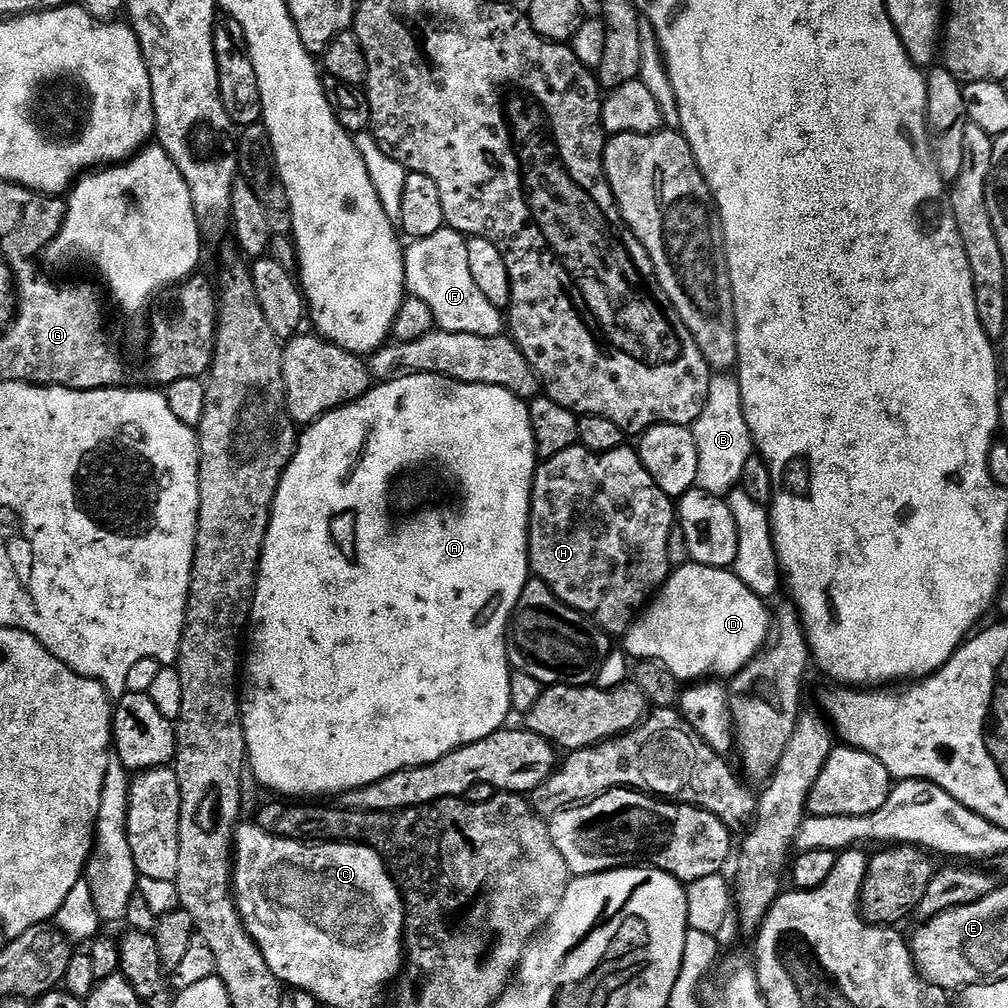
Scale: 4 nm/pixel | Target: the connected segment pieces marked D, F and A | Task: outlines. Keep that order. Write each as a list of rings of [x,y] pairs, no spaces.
[[[684,562],[680,569],[673,571],[662,587],[655,593],[654,599],[637,615],[635,622],[628,629],[622,640],[623,651],[627,652],[633,661],[656,661],[664,665],[676,676],[680,682],[700,682],[705,678],[731,678],[736,676],[744,667],[764,649],[764,643],[768,640],[768,632],[772,628],[773,613],[767,608],[765,601],[750,586],[746,586],[736,577],[735,571],[726,568],[711,568],[691,562]]]
[[[443,226],[430,237],[413,239],[404,248],[404,283],[411,295],[430,306],[437,329],[484,336],[498,336],[505,331],[506,320],[501,309],[495,308],[478,290],[470,274],[466,238],[452,228]]]
[[[434,373],[403,374],[397,380],[377,383],[353,404],[344,404],[332,412],[327,412],[326,415],[307,425],[299,433],[296,452],[282,474],[276,497],[272,503],[272,517],[268,522],[264,538],[264,549],[260,555],[256,578],[256,591],[252,597],[250,617],[252,637],[249,640],[247,637],[246,640],[248,661],[245,664],[243,661],[242,664],[242,691],[239,693],[239,698],[240,715],[244,718],[244,737],[248,747],[246,760],[250,765],[251,775],[252,772],[256,775],[258,783],[265,784],[266,787],[273,788],[274,791],[281,792],[284,796],[292,796],[284,798],[320,798],[316,796],[328,796],[331,792],[333,794],[348,792],[351,788],[361,788],[370,782],[378,782],[403,768],[417,768],[423,764],[438,762],[438,758],[450,754],[455,748],[478,742],[503,729],[509,723],[507,722],[508,715],[512,716],[514,712],[510,700],[510,684],[514,672],[508,662],[508,622],[512,619],[514,606],[530,579],[528,519],[532,509],[532,479],[536,476],[537,467],[538,457],[534,430],[530,426],[528,404],[523,399],[510,390],[499,388],[496,385],[463,384],[450,377],[436,376]]]

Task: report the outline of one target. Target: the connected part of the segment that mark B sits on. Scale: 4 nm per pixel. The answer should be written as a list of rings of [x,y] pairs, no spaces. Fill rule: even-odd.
[[[732,374],[713,375],[702,414],[691,425],[694,442],[697,443],[698,472],[695,487],[706,494],[724,498],[738,487],[742,469],[754,455],[752,431],[746,422],[742,406],[742,390],[739,379]]]

